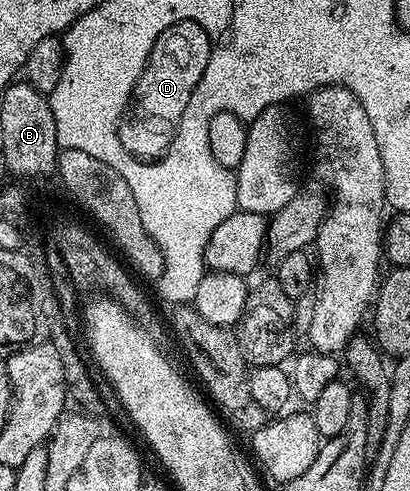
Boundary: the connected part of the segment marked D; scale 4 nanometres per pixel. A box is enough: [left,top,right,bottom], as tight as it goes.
[120,22,212,164]

